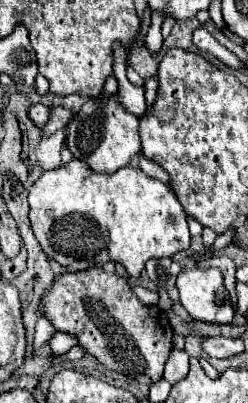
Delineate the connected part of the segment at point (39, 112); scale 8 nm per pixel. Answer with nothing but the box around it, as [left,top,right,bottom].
[31,104,51,126]

